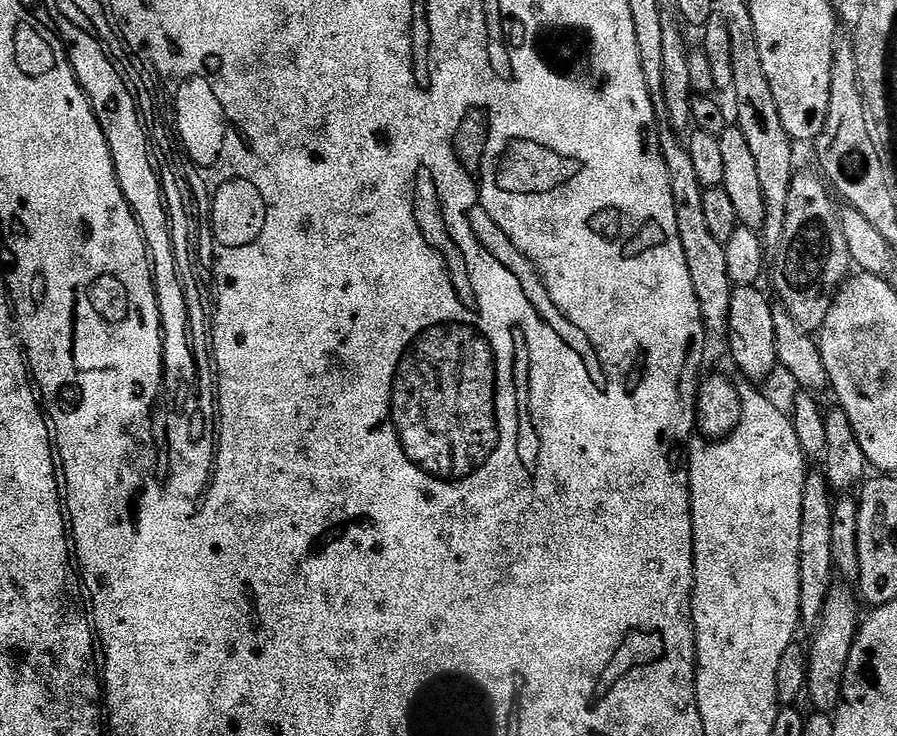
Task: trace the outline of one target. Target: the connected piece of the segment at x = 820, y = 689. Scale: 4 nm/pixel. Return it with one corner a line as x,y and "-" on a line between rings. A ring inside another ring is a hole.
840,586
833,587
824,603
824,612
815,629
816,637
812,640
812,653
808,656
808,696
818,711
828,714
835,713
840,707
846,662
850,662
850,650
862,623
861,613
856,613
857,597
853,596

